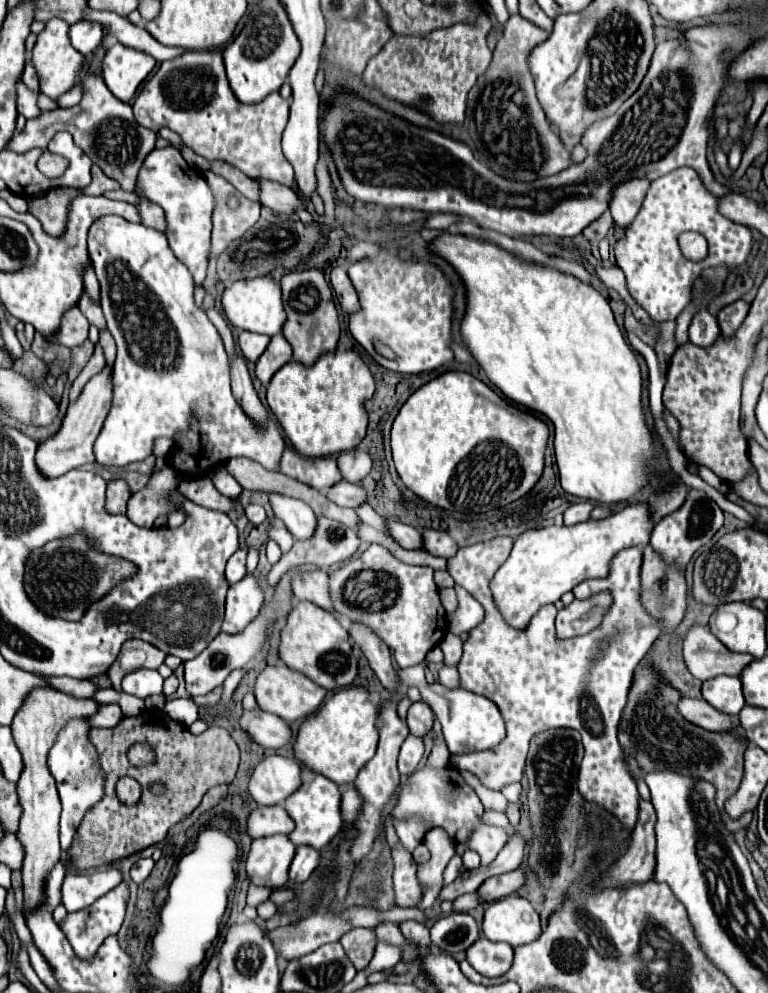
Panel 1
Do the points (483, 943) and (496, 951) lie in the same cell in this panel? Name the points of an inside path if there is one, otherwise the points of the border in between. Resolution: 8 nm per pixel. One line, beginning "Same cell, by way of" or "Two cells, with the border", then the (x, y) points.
Same cell, by way of (490, 949)

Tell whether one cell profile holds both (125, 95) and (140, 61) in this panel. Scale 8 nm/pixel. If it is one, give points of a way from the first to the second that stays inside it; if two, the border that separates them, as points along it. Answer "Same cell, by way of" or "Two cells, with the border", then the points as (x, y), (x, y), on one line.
Same cell, by way of (125, 72)

